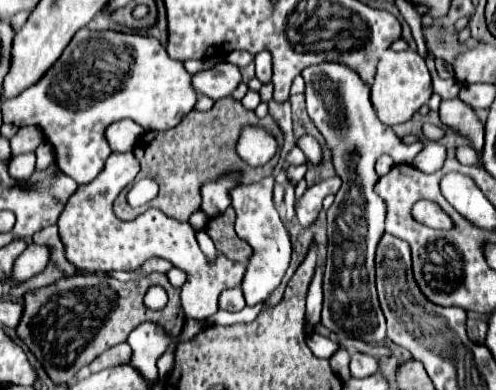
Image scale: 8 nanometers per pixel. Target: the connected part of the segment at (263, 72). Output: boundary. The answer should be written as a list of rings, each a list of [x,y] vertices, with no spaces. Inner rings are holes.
[[[263,51],[255,57],[255,71],[257,71],[257,79],[263,85],[271,81],[271,55],[267,51]]]

